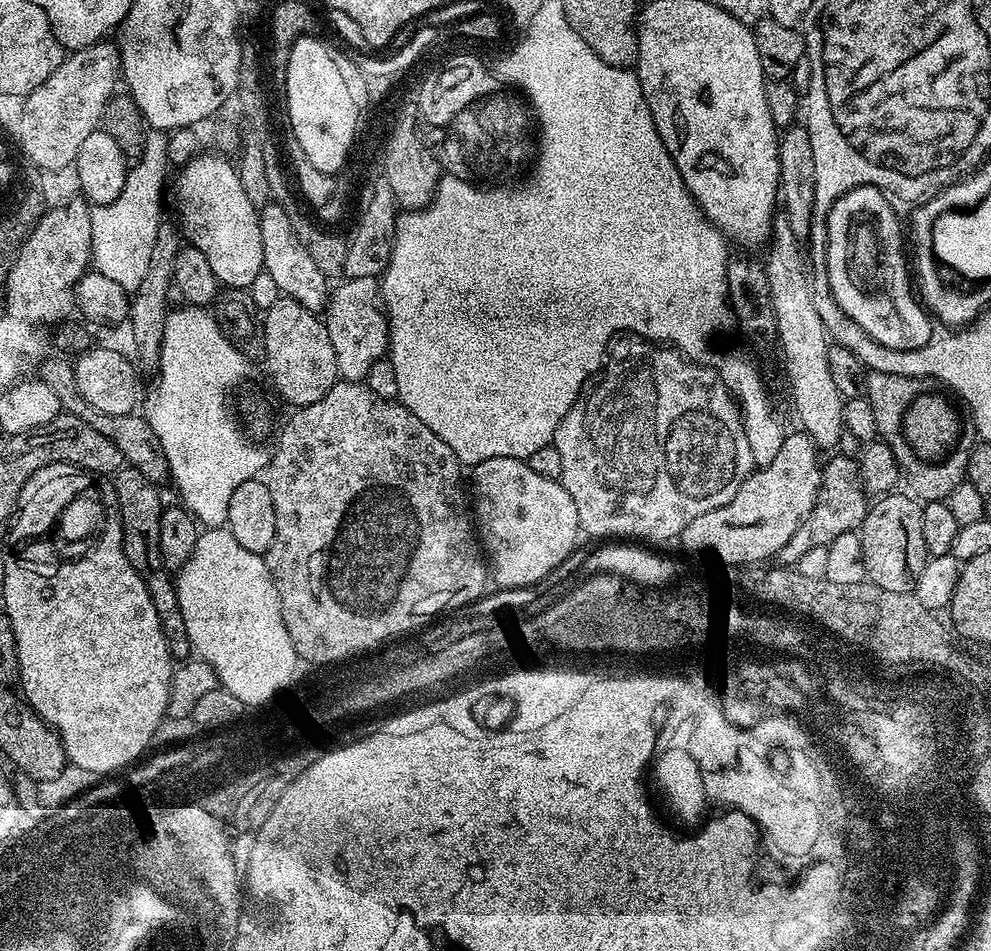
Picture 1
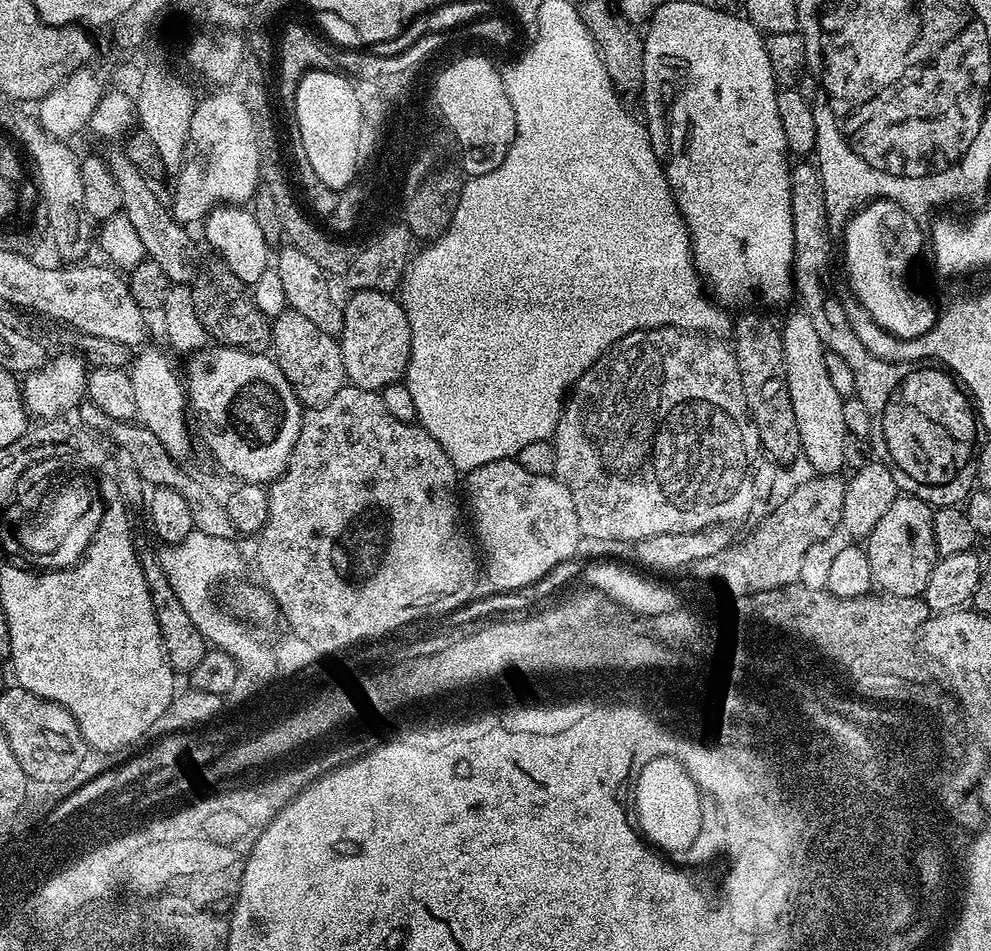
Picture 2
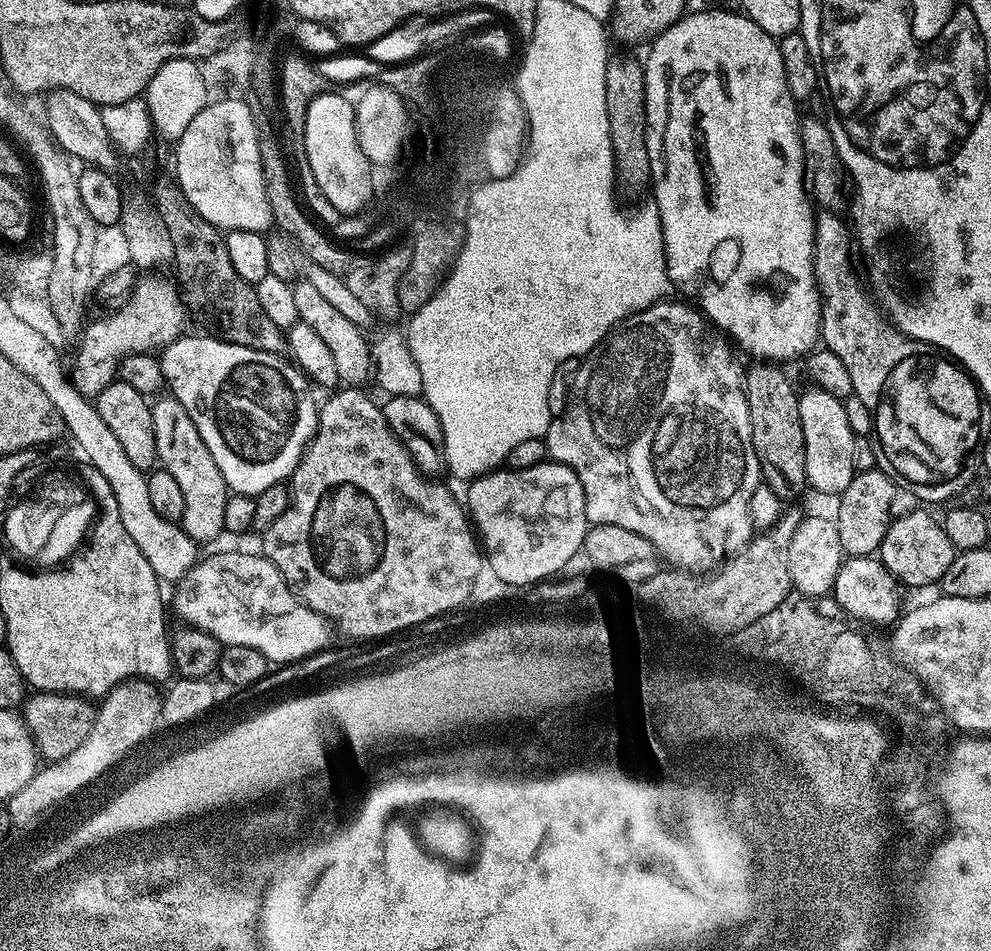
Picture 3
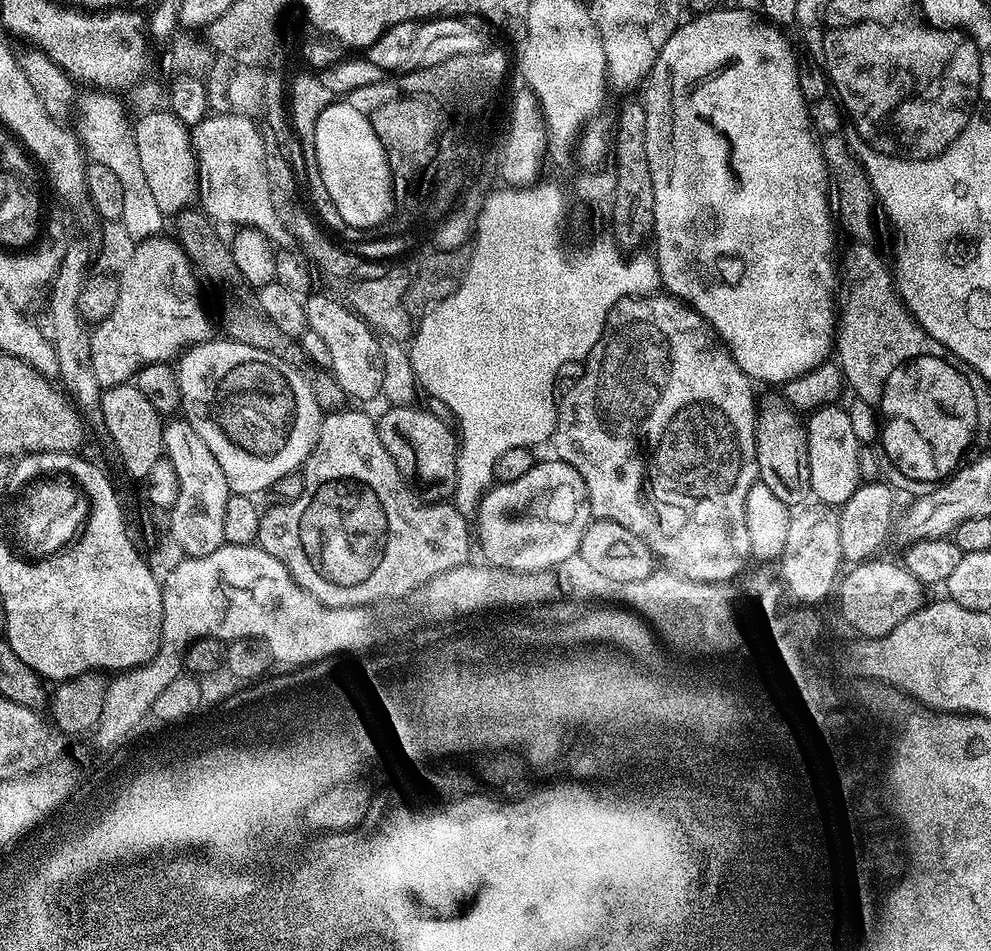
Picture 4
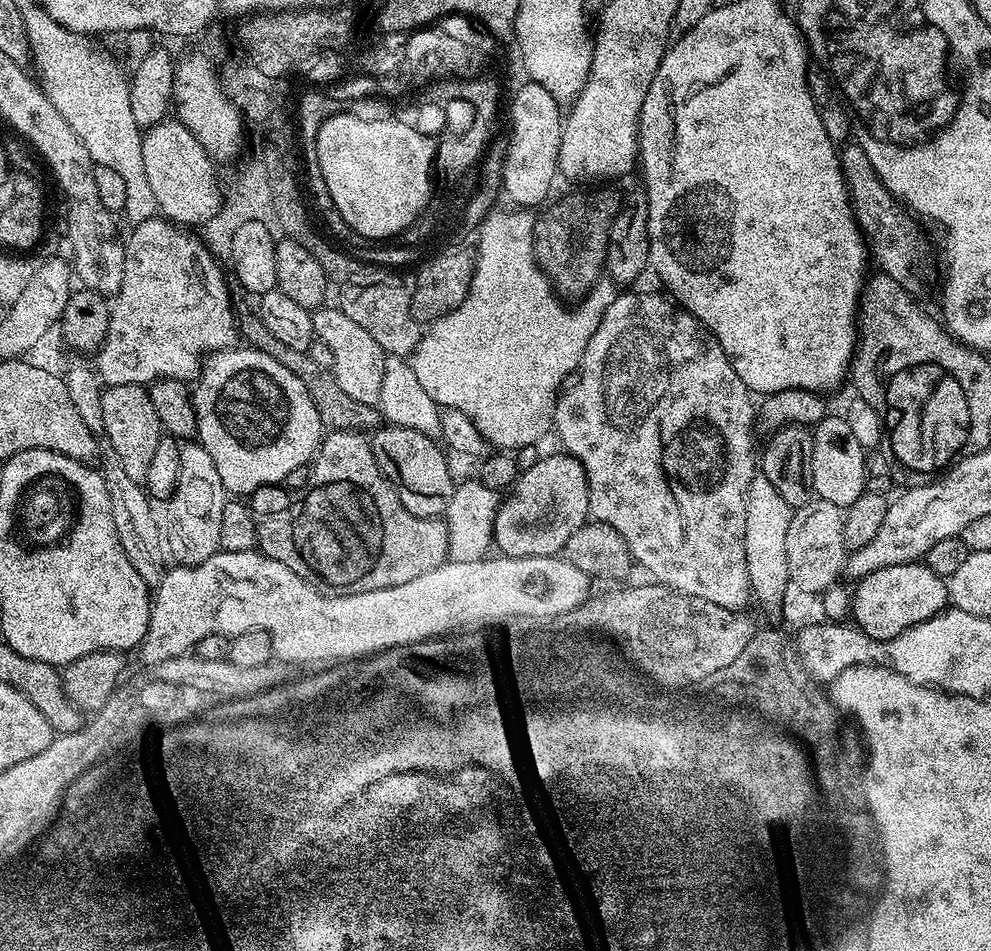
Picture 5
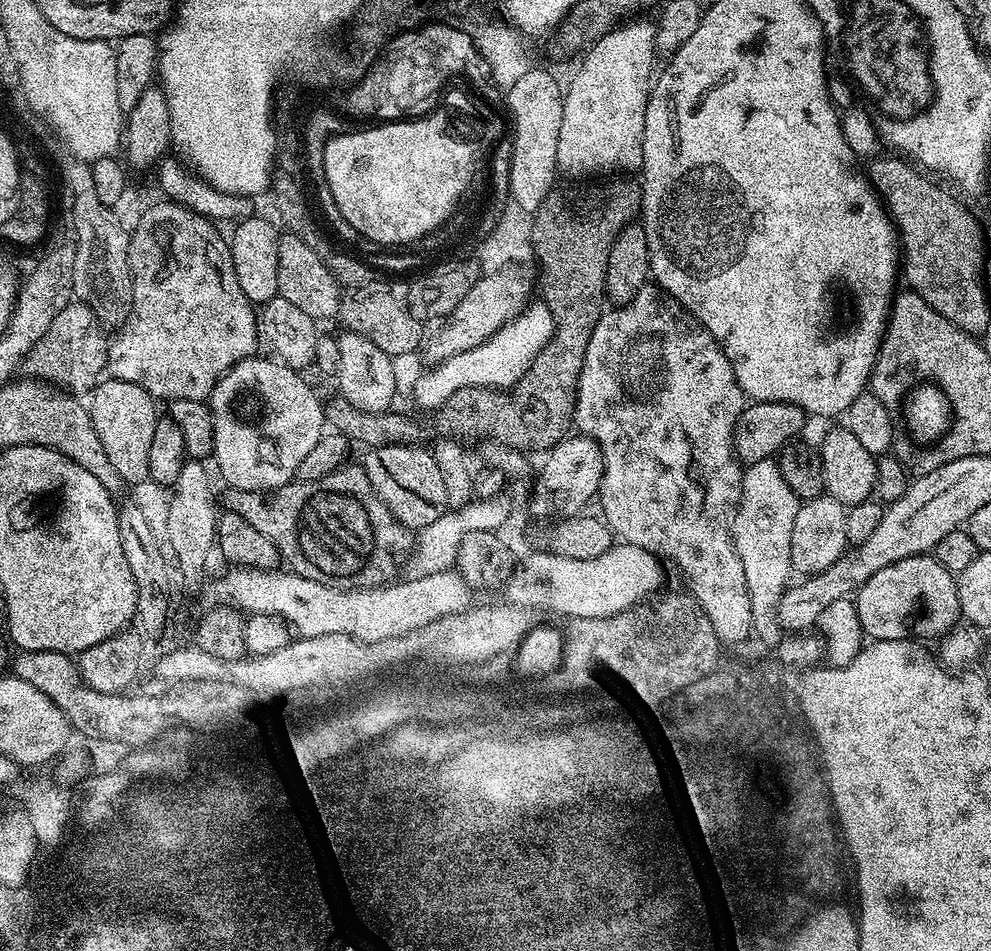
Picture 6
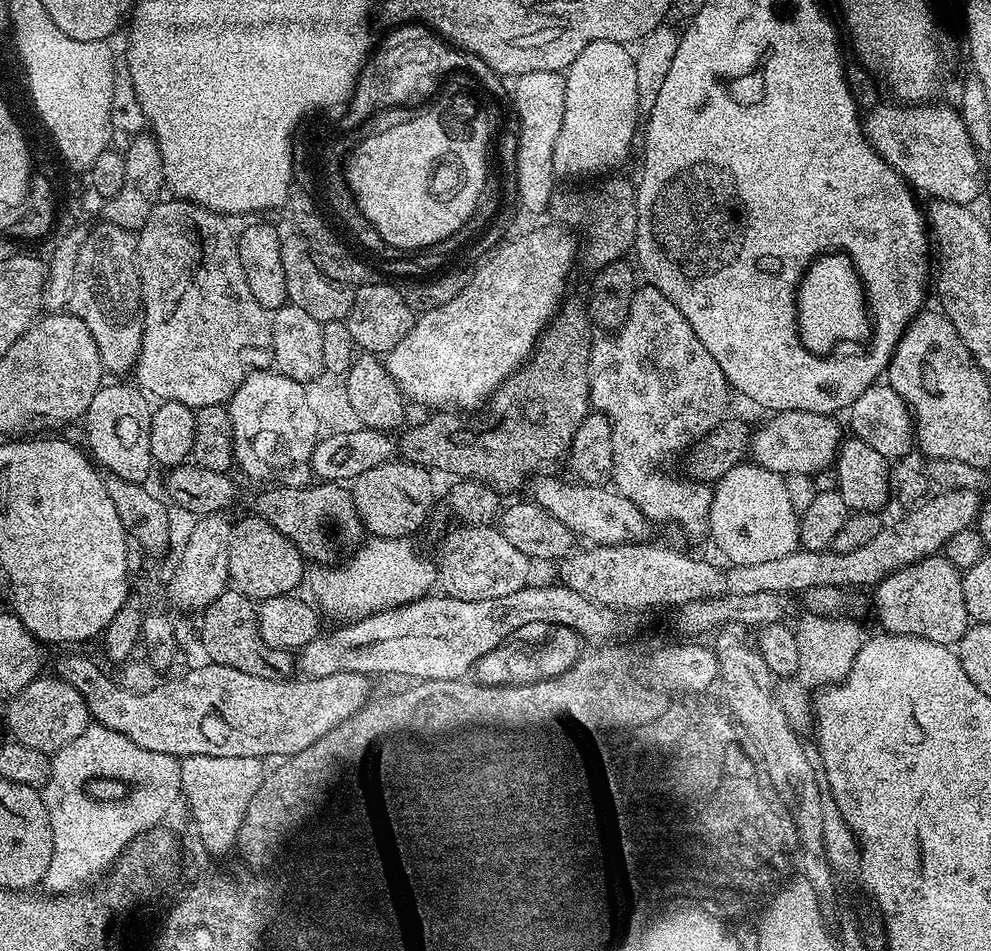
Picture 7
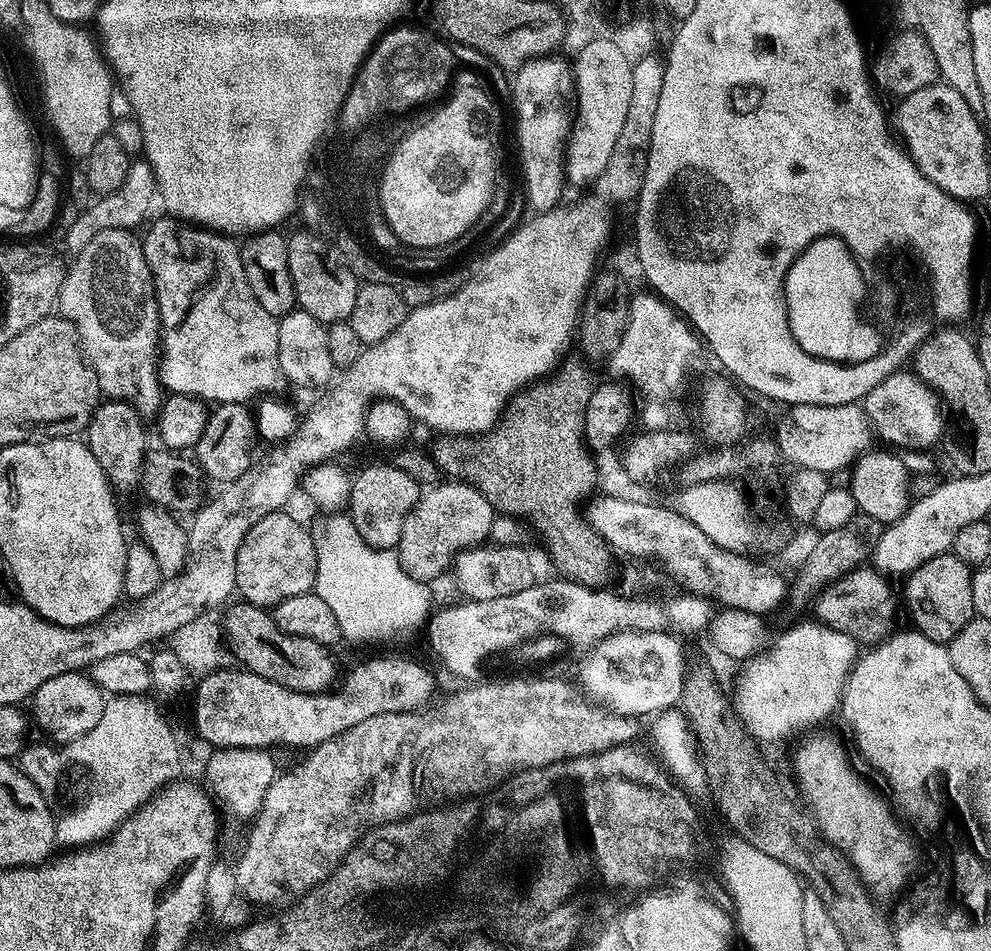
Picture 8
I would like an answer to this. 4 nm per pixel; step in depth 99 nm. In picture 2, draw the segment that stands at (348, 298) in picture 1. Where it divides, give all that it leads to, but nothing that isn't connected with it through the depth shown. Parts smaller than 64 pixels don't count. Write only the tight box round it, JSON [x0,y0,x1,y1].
[338,290,412,392]

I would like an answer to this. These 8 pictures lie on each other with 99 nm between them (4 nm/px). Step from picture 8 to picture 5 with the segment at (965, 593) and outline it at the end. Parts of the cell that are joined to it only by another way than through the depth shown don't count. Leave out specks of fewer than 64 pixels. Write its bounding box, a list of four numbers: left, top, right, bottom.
[850,562,949,640]

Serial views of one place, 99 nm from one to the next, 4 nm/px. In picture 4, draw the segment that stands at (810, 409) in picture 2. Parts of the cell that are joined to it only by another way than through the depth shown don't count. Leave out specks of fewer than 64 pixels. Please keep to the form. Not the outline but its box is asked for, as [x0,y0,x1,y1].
[807,406,862,506]

